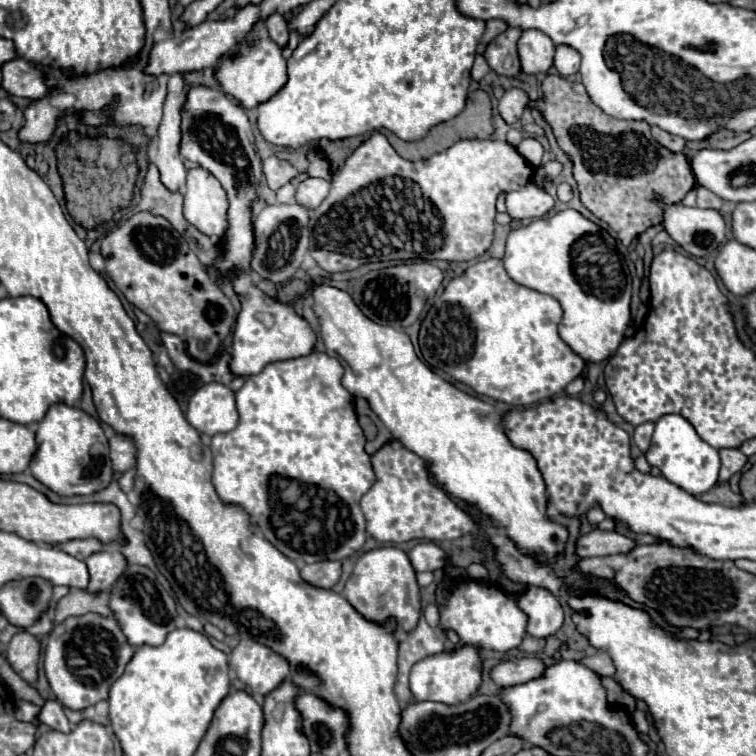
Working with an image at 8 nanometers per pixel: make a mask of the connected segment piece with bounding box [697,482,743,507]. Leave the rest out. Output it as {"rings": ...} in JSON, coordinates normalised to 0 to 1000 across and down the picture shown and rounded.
{"rings":[[[963,638],[948,640],[942,648],[922,659],[935,665],[948,665],[962,671],[980,669],[983,664],[981,656],[972,653]]]}

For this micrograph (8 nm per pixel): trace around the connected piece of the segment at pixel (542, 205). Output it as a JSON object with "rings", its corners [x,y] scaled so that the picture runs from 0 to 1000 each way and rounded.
{"rings":[[[701,238],[693,249],[680,251],[669,259],[669,275],[677,288],[717,288],[733,272],[730,259]]]}

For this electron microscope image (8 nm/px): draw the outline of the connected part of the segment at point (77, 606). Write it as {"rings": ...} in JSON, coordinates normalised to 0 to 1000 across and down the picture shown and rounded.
{"rings":[[[103,780],[103,783],[93,783],[87,786],[71,807],[69,815],[69,825],[79,825],[85,823],[90,815],[106,815],[106,812],[116,812],[116,810],[127,810],[132,815],[148,815],[146,804],[143,804],[143,783],[130,783],[130,786],[119,786],[114,780]]]}

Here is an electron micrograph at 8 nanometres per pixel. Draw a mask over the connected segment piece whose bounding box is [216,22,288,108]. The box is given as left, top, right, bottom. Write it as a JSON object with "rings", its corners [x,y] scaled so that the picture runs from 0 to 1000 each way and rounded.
{"rings":[[[349,29],[339,32],[339,37],[333,40],[333,53],[336,56],[317,58],[315,71],[310,77],[296,74],[291,79],[291,90],[286,93],[286,103],[294,114],[294,119],[307,124],[323,143],[344,140],[347,135],[357,132],[365,122],[370,122],[370,116],[376,116],[376,111],[381,108],[378,79],[373,74],[373,66],[354,48]]]}

